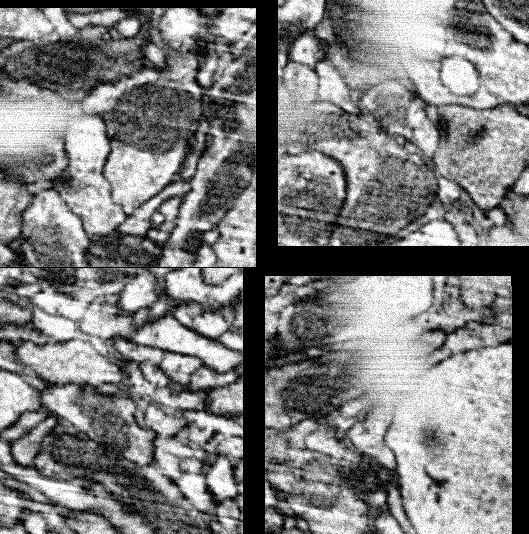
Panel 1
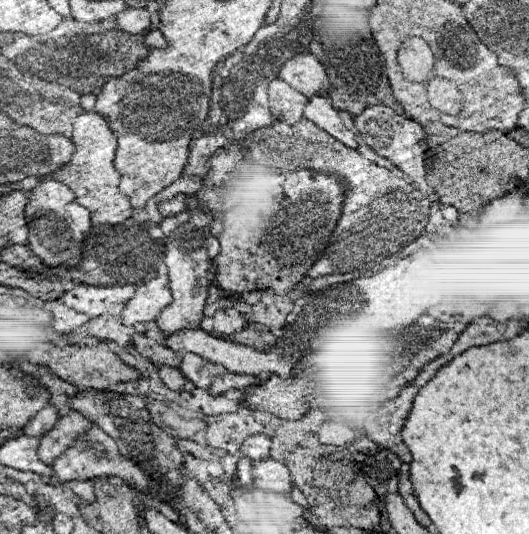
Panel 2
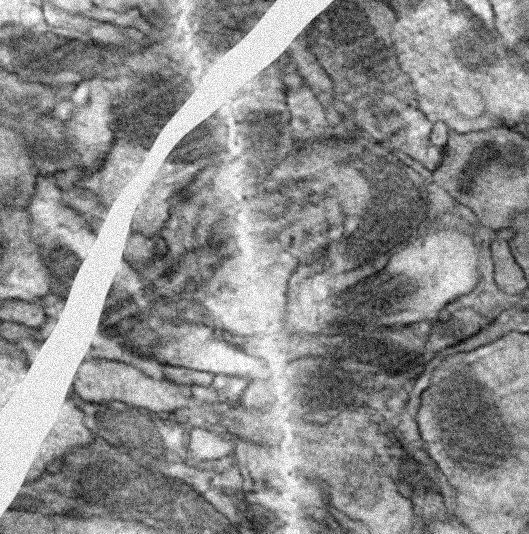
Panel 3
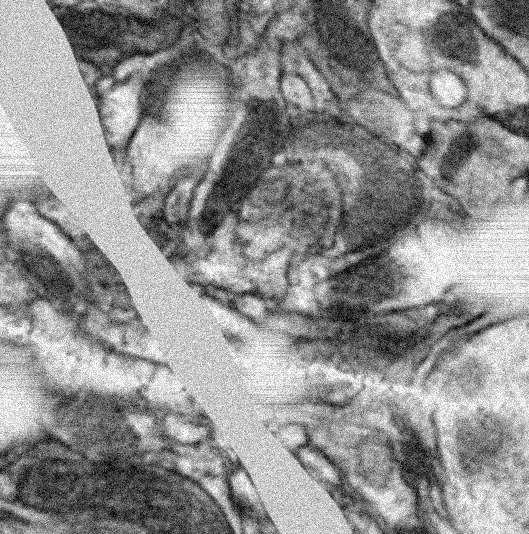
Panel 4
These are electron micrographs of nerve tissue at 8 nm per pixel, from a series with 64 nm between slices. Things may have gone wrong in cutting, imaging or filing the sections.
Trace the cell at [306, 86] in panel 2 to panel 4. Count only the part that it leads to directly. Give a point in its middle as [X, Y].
[289, 61]

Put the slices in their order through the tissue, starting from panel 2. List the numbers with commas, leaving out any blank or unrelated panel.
2, 1, 4, 3

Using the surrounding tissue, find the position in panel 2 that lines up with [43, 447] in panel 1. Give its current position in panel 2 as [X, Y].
[65, 446]

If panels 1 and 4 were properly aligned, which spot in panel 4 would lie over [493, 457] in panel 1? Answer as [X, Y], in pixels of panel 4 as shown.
[528, 443]

